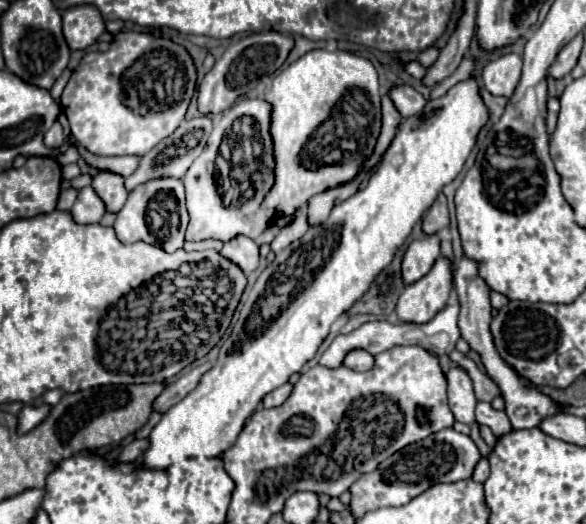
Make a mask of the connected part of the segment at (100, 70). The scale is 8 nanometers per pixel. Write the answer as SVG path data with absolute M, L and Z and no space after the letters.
M118 32L106 52L92 50L84 54L80 64L72 70L60 104L70 122L72 136L88 152L96 156L142 156L168 138L184 120L196 90L196 78L196 64L184 46L150 32Z

